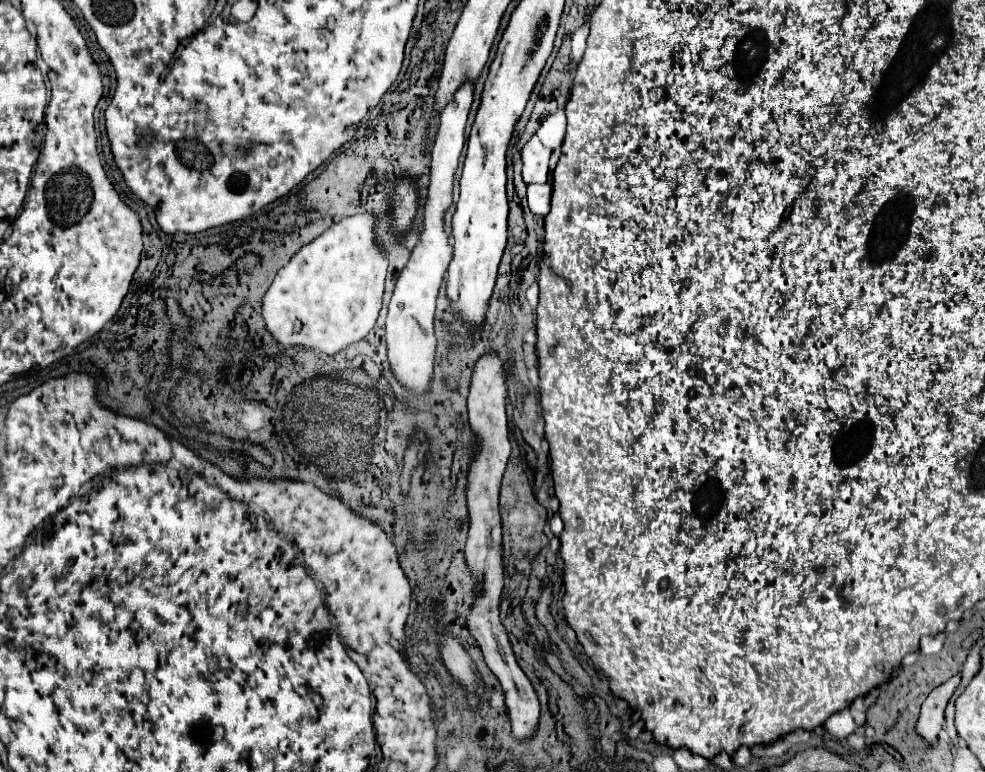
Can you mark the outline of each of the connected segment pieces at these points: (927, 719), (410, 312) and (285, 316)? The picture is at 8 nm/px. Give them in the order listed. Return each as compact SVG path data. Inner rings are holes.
M956 674L950 680L946 680L944 684L940 684L938 688L932 690L932 694L926 698L926 702L922 704L922 712L920 712L920 720L918 720L918 734L928 740L928 742L936 742L942 724L944 724L944 710L948 700L952 698L954 690L958 688L962 676Z
M464 84L464 88L460 88L454 94L452 102L440 114L440 128L432 148L430 184L428 184L428 196L424 200L424 220L422 220L420 240L414 246L408 264L400 272L386 318L386 342L388 342L390 366L394 370L394 376L412 392L426 392L432 378L432 362L436 350L432 322L436 310L436 296L442 284L442 276L452 260L450 236L444 232L444 214L452 204L452 184L458 168L458 158L464 146L464 126L472 104L472 92L474 86Z
M366 210L332 224L322 236L306 244L284 268L278 270L264 296L262 316L266 320L266 328L282 346L304 346L324 354L336 354L348 344L362 340L374 328L382 308L384 278L388 268L386 250L380 250L378 242L374 242L374 214L378 212Z

